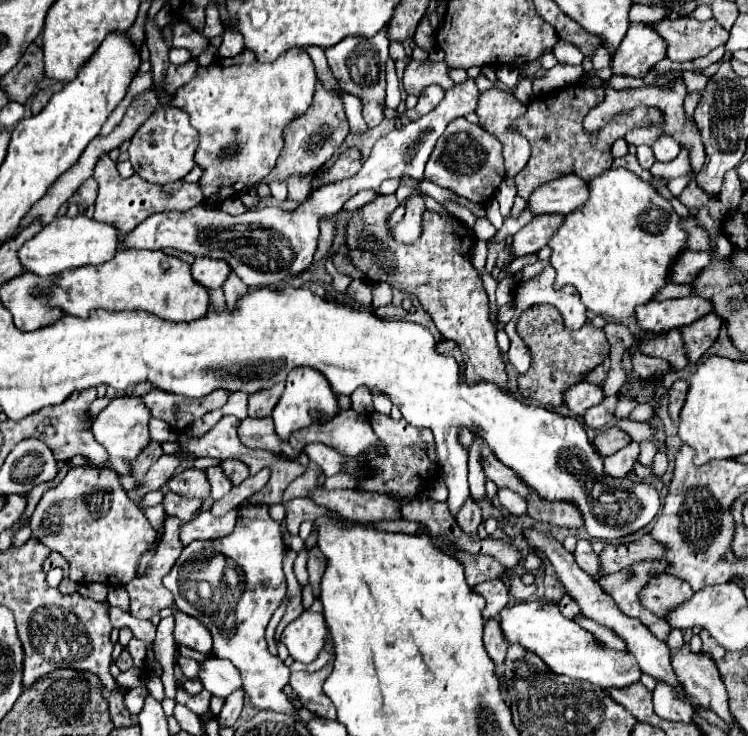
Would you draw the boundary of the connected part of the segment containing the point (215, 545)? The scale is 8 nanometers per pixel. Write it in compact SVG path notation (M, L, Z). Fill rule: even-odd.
M248 506L238 510L238 520L236 528L230 536L222 540L212 540L212 542L192 542L188 544L176 564L172 566L170 574L164 576L164 586L174 594L174 606L188 614L198 618L212 634L214 638L214 650L212 654L216 658L226 658L230 660L242 674L244 678L244 692L250 696L252 704L260 710L274 710L274 712L284 712L288 716L294 716L294 708L288 702L284 694L284 686L288 684L290 670L284 666L284 662L278 656L272 656L266 644L266 626L274 614L274 610L282 604L284 594L286 594L286 578L282 572L282 558L286 554L282 536L280 536L280 526L274 522L268 514L268 506ZM216 554L222 554L230 558L234 564L240 566L244 574L244 590L240 592L238 598L228 600L228 610L222 612L220 598L206 600L194 584L194 572L198 570L198 562L204 562Z

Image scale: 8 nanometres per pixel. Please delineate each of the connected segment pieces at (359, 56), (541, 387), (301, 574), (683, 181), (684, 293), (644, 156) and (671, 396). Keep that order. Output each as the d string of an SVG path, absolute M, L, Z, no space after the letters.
M384 26L384 30L380 30L380 34L372 36L372 38L360 38L360 36L352 36L352 38L344 38L344 42L326 48L326 58L328 64L334 72L334 78L340 80L340 86L344 92L354 94L362 100L364 104L364 120L368 124L368 128L374 128L382 122L384 118L384 88L386 88L386 80L384 80L384 68L386 68L386 58L388 58L388 26Z
M548 304L524 310L516 322L516 332L532 354L530 370L518 378L520 392L528 402L538 402L542 406L562 406L564 390L578 384L608 356L608 340L604 330L592 324L584 324L580 330L568 330L564 328L560 312Z
M306 552L298 554L298 558L296 558L296 562L294 562L294 576L298 578L298 582L300 582L300 586L302 586L302 588L308 584L308 570L306 570L306 562L308 562L308 554L306 554Z
M690 174L690 176L680 176L680 178L670 178L670 180L668 180L668 190L670 190L674 196L680 196L680 192L690 184L690 178L692 178L692 174Z
M667 283L655 295L654 300L663 301L668 299L683 298L692 295L692 288L689 284Z
M638 146L636 156L638 156L640 166L642 166L642 168L646 168L646 170L650 170L650 166L656 162L656 158L654 158L654 154L652 154L652 148L650 148L650 146Z
M678 380L678 382L674 382L672 388L668 390L668 414L670 414L672 422L678 422L680 406L684 406L686 390L688 390L688 382L686 382L686 380Z

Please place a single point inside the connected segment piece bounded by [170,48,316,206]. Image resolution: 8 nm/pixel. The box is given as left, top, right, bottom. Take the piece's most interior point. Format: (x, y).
(240, 107)

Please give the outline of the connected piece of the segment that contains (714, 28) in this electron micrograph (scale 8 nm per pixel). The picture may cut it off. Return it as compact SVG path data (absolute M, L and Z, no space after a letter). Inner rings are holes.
M692 16L662 20L654 24L656 32L668 42L668 58L672 62L688 62L706 56L716 46L728 42L728 32L714 20L698 22Z

